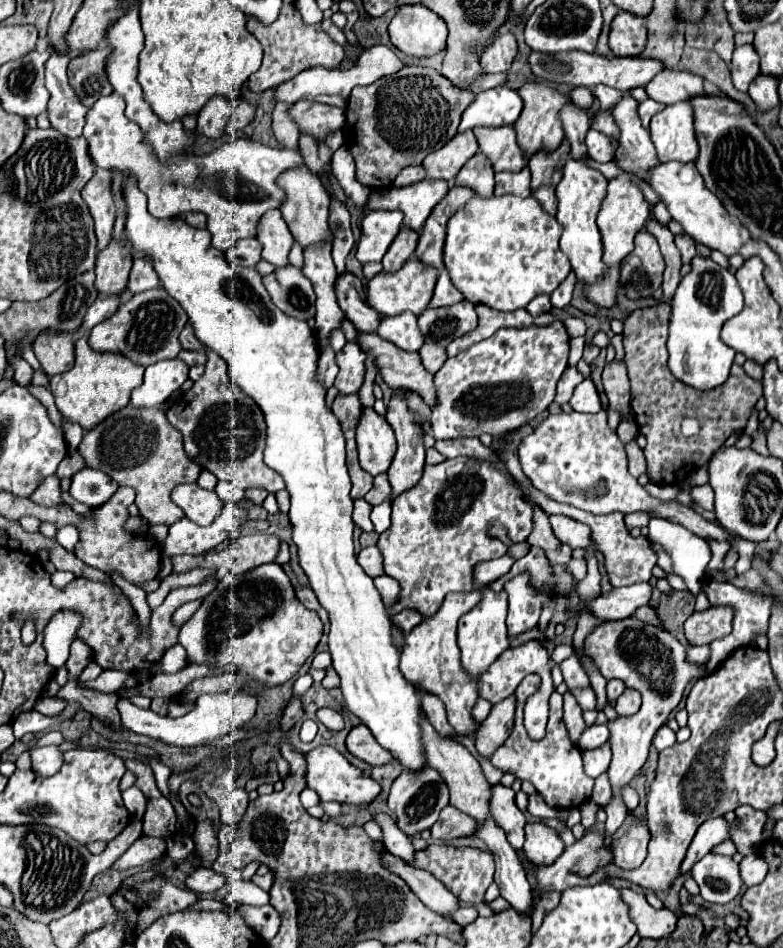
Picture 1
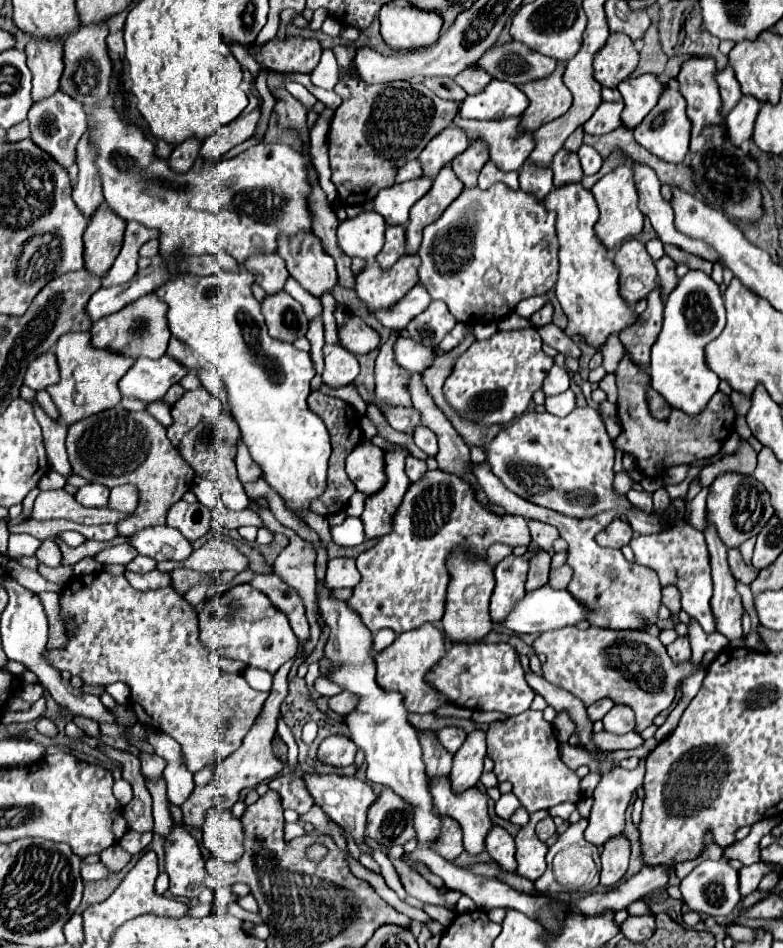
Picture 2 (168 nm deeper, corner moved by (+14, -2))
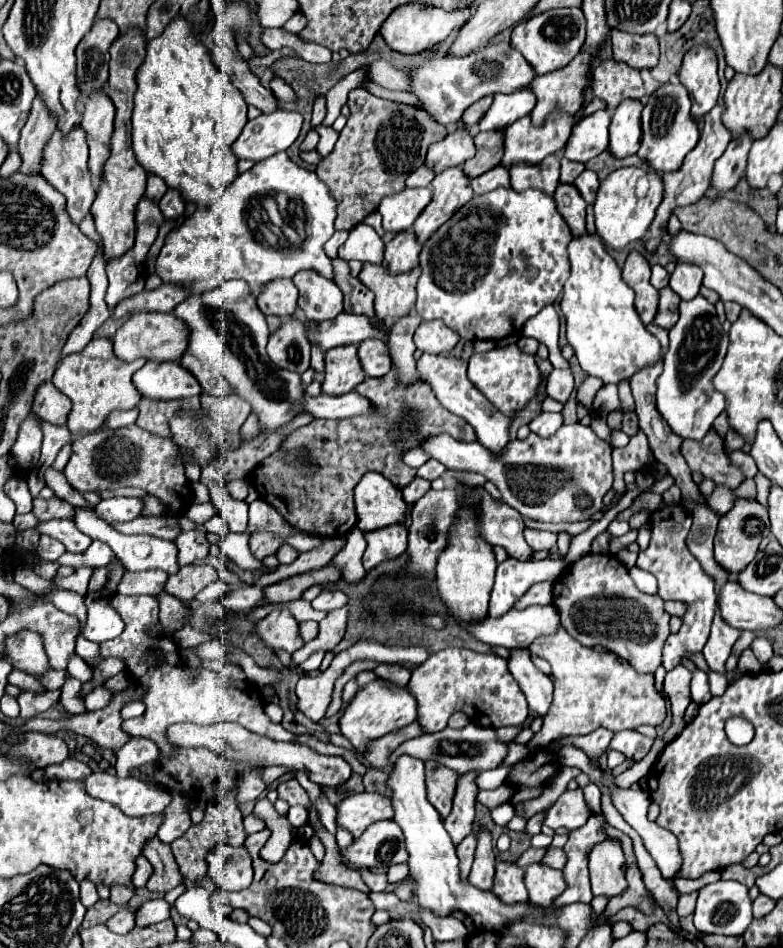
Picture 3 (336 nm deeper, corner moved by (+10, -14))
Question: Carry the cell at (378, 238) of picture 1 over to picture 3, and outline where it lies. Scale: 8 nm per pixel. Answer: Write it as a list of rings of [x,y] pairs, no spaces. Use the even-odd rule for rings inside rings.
[[[356,225],[350,231],[348,241],[338,249],[338,257],[344,261],[362,261],[380,265],[384,257],[384,241],[370,225]]]

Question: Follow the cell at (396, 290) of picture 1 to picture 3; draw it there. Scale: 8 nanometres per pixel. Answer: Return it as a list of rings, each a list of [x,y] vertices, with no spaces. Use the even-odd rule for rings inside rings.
[[[364,265],[358,279],[374,291],[374,313],[378,319],[400,319],[408,315],[416,301],[416,283],[420,269],[410,273],[390,275],[382,265]]]

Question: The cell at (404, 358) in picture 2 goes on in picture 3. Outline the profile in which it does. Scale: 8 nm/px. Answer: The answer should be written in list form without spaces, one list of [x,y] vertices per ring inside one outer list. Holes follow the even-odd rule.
[[[424,353],[418,359],[418,377],[432,387],[432,391],[434,391],[434,395],[440,401],[442,407],[446,407],[448,411],[464,417],[476,429],[478,441],[486,449],[490,449],[490,451],[502,451],[506,447],[506,443],[510,441],[510,437],[508,437],[510,421],[502,413],[498,413],[488,403],[488,399],[470,383],[470,379],[466,377],[466,363],[462,359],[452,359],[452,357],[446,357],[446,355]]]

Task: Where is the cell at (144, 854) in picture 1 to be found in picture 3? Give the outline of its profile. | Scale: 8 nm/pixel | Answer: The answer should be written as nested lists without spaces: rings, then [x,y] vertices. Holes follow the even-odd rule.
[[[82,881],[80,883],[80,899],[82,899],[82,903],[84,903],[84,907],[90,907],[90,905],[94,905],[96,901],[96,893],[94,893],[94,883],[90,883],[90,881]]]

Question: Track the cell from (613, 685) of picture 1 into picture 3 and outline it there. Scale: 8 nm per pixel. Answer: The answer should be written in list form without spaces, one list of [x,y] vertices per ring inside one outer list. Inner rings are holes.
[[[598,727],[596,731],[592,731],[592,733],[588,733],[588,735],[582,735],[582,737],[560,737],[560,739],[556,739],[556,741],[558,741],[560,747],[566,745],[566,743],[576,745],[576,747],[580,747],[582,751],[586,751],[588,757],[598,759],[598,757],[608,749],[612,735],[614,735],[612,731],[608,731],[608,729],[604,729],[604,727]]]

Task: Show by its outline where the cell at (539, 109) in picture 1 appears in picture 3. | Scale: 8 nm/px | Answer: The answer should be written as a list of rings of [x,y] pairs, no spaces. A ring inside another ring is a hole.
[[[580,53],[566,67],[538,75],[532,81],[532,93],[536,95],[536,107],[532,109],[532,125],[542,127],[552,111],[576,113],[584,101],[584,89],[590,79],[590,57]]]

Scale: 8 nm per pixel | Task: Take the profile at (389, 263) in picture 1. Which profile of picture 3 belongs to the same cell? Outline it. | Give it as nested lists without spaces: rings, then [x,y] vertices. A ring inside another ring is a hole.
[[[412,229],[402,231],[400,235],[394,235],[386,243],[386,253],[384,253],[384,267],[392,273],[408,273],[418,265],[418,255],[422,251],[422,245],[418,243],[416,235]]]

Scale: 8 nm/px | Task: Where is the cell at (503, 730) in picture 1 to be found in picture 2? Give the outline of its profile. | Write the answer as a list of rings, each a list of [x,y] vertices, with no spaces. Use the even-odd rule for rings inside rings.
[[[474,731],[468,735],[460,751],[454,755],[450,785],[456,795],[474,787],[482,775],[482,761],[486,755],[486,733]]]

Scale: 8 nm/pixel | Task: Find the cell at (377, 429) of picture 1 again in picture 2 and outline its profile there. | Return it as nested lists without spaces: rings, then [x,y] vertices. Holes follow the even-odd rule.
[[[368,439],[362,441],[360,447],[348,455],[346,473],[356,485],[356,491],[364,493],[366,497],[378,493],[388,479],[384,471],[384,451],[380,447],[374,447]]]

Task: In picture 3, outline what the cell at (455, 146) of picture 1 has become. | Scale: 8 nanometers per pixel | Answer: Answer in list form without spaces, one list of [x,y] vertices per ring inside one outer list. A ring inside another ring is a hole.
[[[468,129],[452,131],[446,139],[430,145],[426,155],[426,167],[432,167],[434,173],[442,173],[448,167],[464,165],[470,157],[474,157],[474,141]]]

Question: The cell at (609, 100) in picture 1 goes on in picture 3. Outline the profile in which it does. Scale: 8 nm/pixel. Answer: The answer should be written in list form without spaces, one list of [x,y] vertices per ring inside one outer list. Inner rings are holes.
[[[562,159],[562,175],[560,181],[572,183],[584,171],[584,163],[572,163],[570,159]]]

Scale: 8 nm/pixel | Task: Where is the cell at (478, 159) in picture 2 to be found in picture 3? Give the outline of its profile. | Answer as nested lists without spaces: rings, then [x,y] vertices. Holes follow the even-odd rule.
[[[480,131],[474,137],[476,155],[464,163],[464,173],[468,175],[468,179],[474,179],[494,169],[500,163],[500,155],[504,149],[502,141],[504,141],[502,131],[484,131],[484,133]]]

